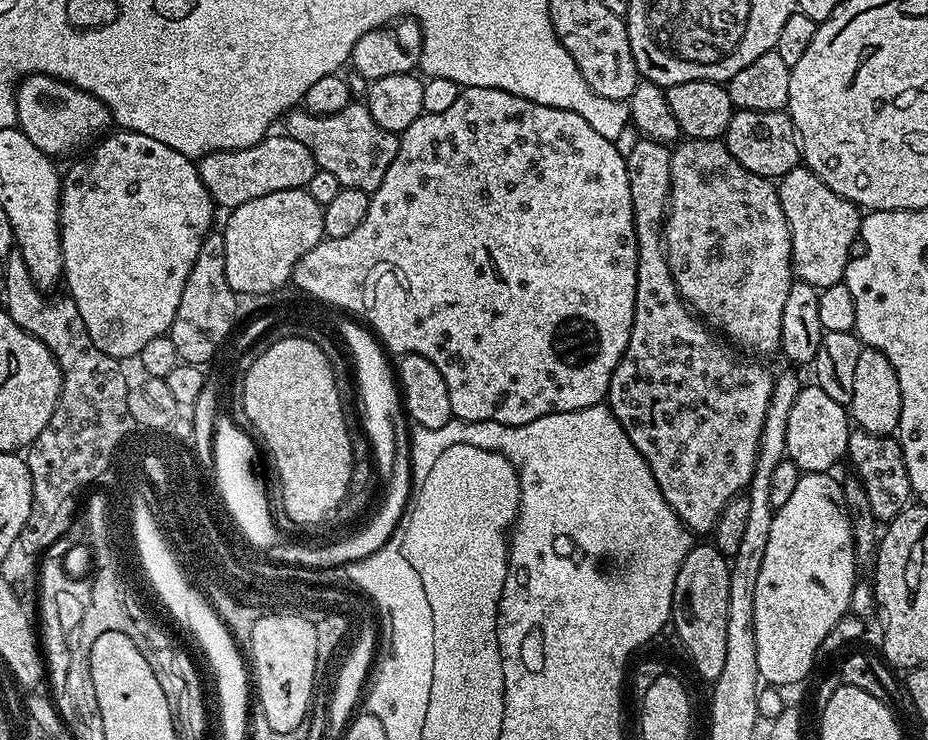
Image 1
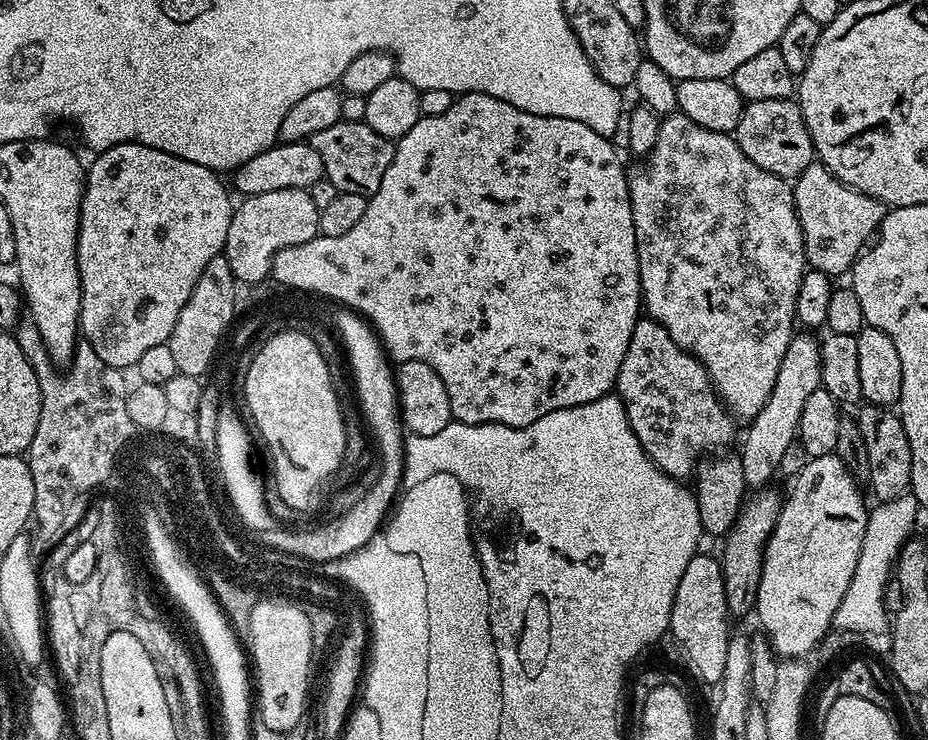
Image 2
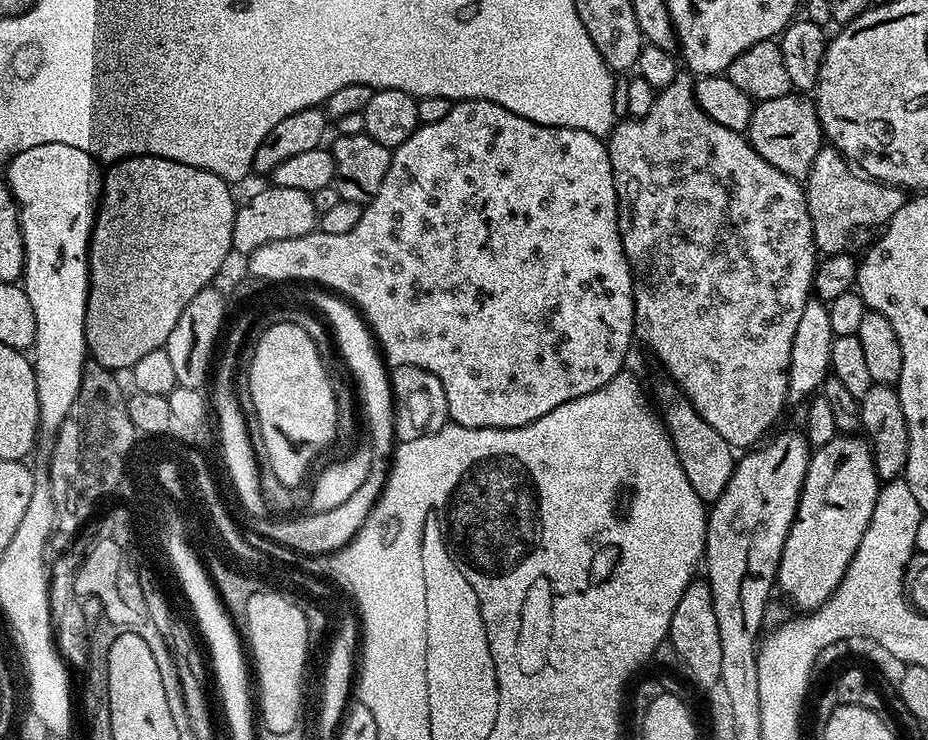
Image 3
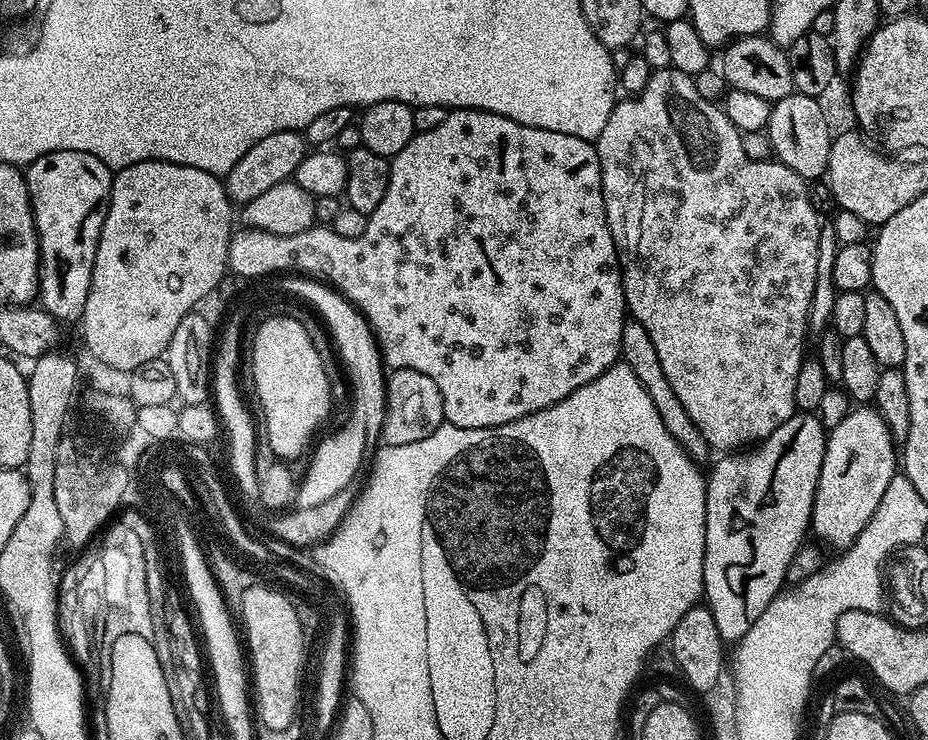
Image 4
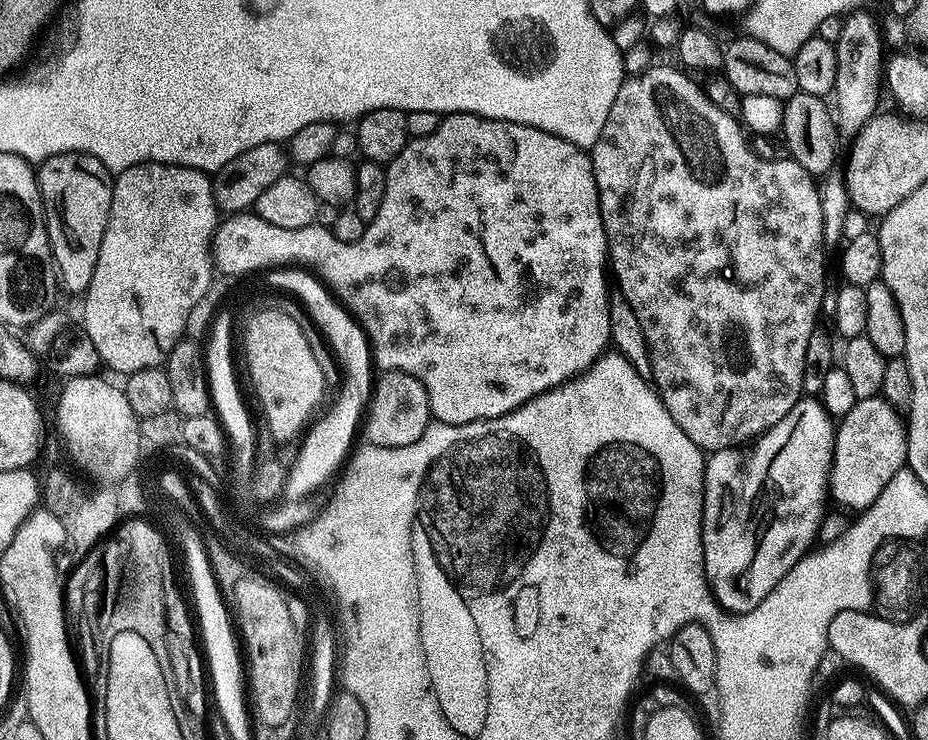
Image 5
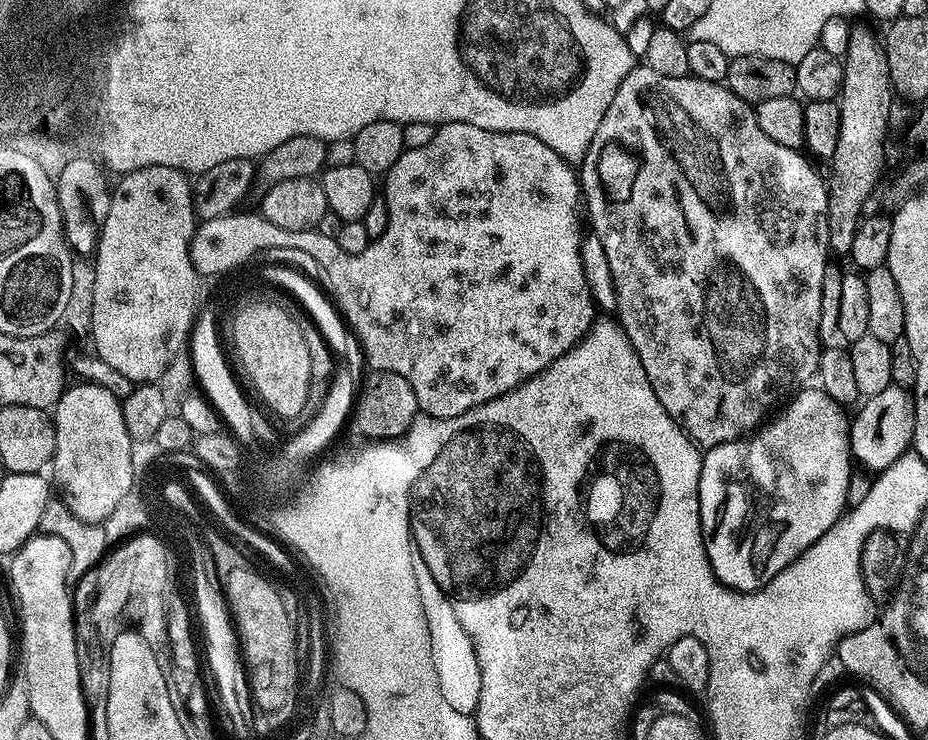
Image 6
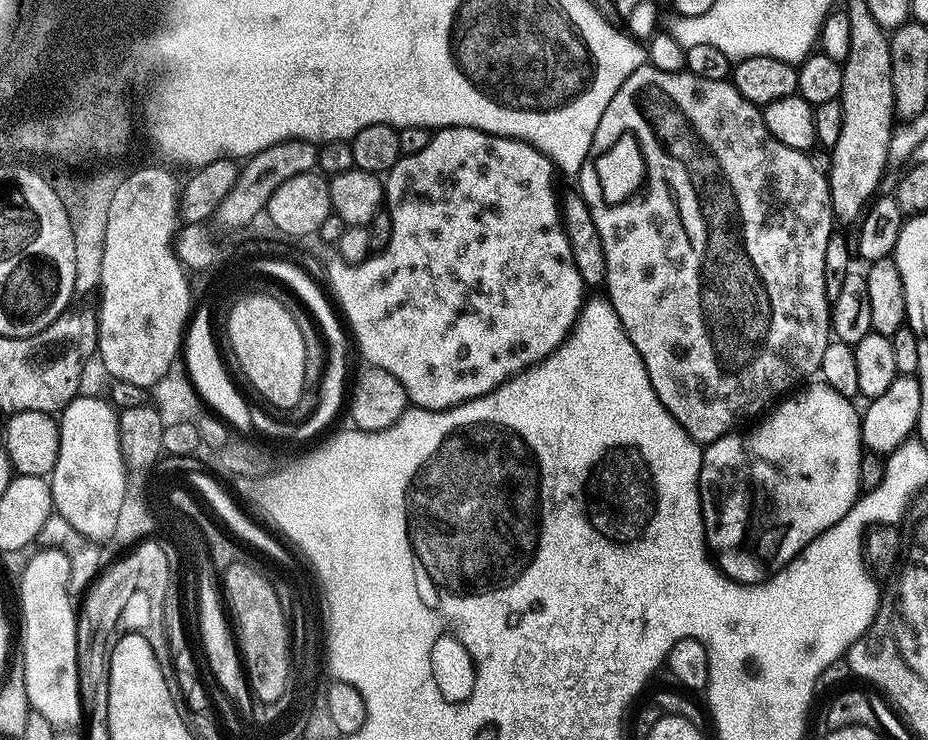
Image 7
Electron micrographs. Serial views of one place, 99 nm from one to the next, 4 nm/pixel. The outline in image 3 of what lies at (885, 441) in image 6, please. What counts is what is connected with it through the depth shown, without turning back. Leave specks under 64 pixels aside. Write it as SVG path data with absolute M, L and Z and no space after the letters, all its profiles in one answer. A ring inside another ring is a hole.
M838 434L811 453L796 517L786 546L782 546L776 575L779 591L784 591L800 610L822 606L842 582L858 550L858 542L862 542L862 534L870 526L881 487L871 447L859 435Z

